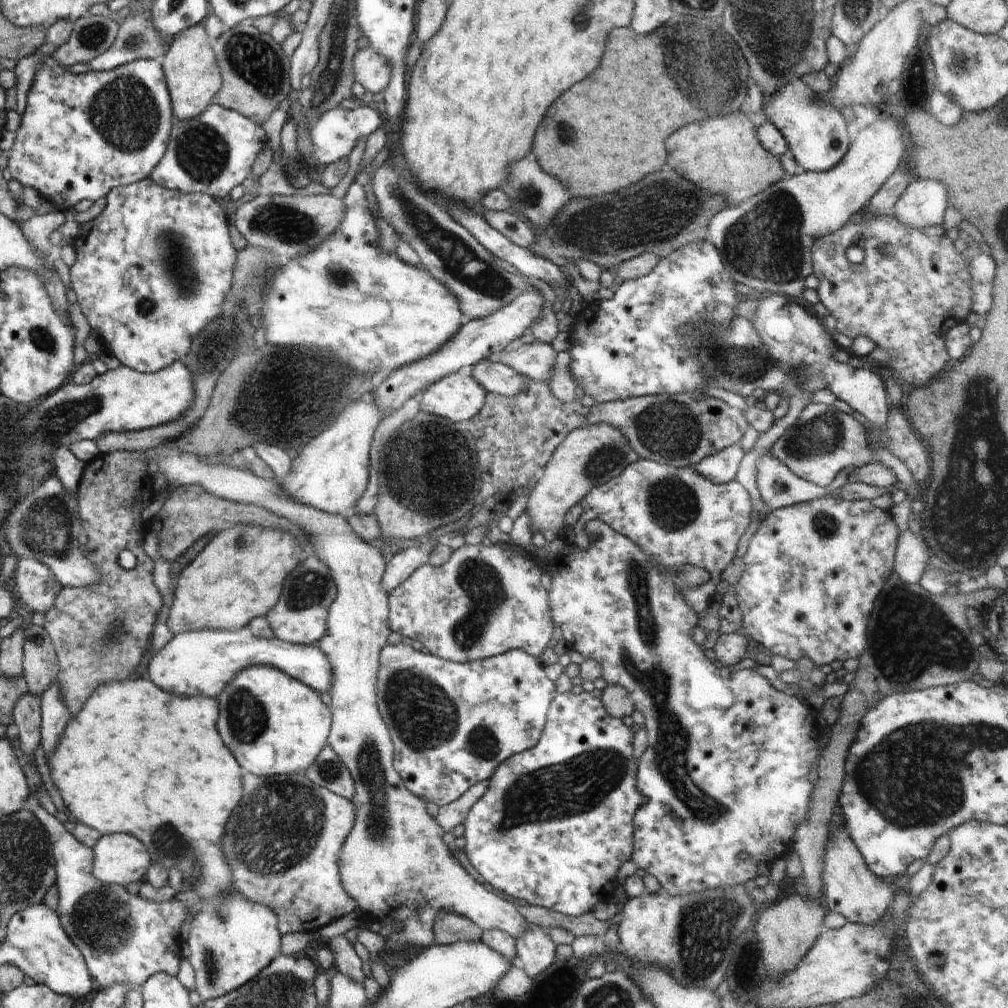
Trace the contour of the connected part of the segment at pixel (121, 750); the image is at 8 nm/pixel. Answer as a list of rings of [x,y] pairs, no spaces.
[[[136,678],[134,680],[110,681],[98,687],[96,692],[84,703],[82,710],[67,723],[55,751],[47,760],[47,764],[54,786],[60,791],[60,796],[62,796],[66,808],[70,810],[78,823],[94,828],[101,835],[114,833],[134,835],[145,843],[150,850],[150,854],[152,854],[151,865],[153,865],[153,862],[157,862],[163,864],[168,870],[172,866],[177,865],[177,868],[183,874],[183,879],[191,879],[194,873],[198,874],[198,882],[192,889],[198,893],[201,902],[195,908],[196,913],[192,924],[190,924],[190,934],[186,941],[190,947],[190,957],[187,959],[195,968],[195,990],[200,995],[201,1000],[213,1000],[240,989],[241,986],[252,981],[262,969],[265,969],[266,966],[276,960],[277,955],[280,954],[282,934],[277,926],[277,914],[274,914],[270,907],[247,901],[241,894],[238,894],[231,888],[231,882],[233,881],[232,870],[227,865],[222,852],[220,852],[220,846],[218,846],[218,842],[220,842],[220,838],[224,834],[224,824],[226,824],[230,812],[236,808],[236,804],[240,800],[240,794],[242,794],[242,784],[240,784],[242,772],[240,772],[240,766],[234,760],[232,752],[222,744],[222,740],[218,736],[218,730],[216,730],[218,700],[204,698],[204,696],[202,698],[180,698],[180,696],[174,696],[174,694],[168,694],[168,692],[160,690],[160,687],[156,688],[154,684],[150,679]]]

